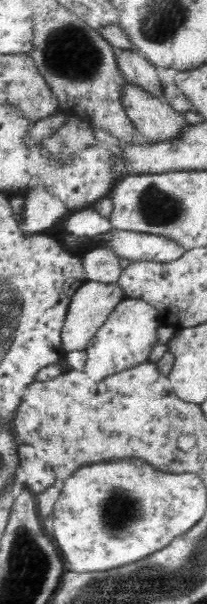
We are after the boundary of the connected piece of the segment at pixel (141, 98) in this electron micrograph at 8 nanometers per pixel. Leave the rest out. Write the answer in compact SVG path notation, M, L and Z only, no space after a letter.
M127 84L122 94L122 104L134 128L155 143L177 140L190 125L183 113L173 109L164 99L159 99L134 84Z

